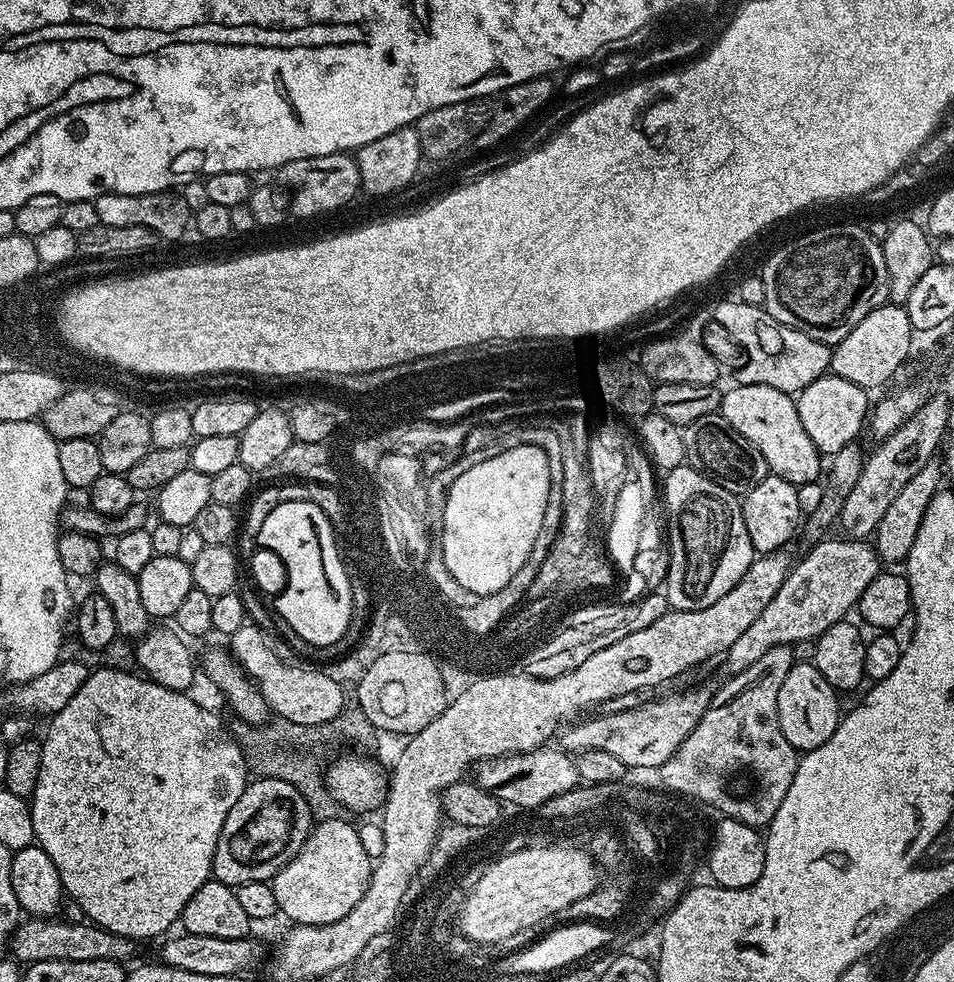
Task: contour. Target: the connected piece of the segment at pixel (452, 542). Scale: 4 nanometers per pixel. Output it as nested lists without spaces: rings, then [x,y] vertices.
[[[515,446],[459,475],[446,494],[445,518],[438,533],[443,571],[451,582],[470,590],[471,595],[490,596],[502,590],[534,553],[534,538],[542,530],[542,514],[546,514],[549,498],[550,462],[538,446]]]

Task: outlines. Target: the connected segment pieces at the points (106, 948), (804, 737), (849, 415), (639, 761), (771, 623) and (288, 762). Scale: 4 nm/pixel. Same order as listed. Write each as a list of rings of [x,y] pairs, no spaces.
[[[21,919],[10,937],[10,952],[13,952],[11,955],[24,966],[46,962],[47,960],[69,960],[70,962],[114,960],[117,962],[128,962],[128,959],[135,954],[136,948],[138,948],[137,941],[114,934],[105,928],[99,928],[97,924],[91,922],[75,924],[72,920],[60,919]]]
[[[793,663],[790,674],[782,682],[782,690],[778,690],[778,726],[782,726],[786,742],[801,753],[813,752],[832,737],[841,719],[840,697],[830,682],[822,678],[815,663]]]
[[[831,374],[818,377],[798,393],[795,397],[798,418],[802,418],[806,434],[810,434],[810,440],[821,454],[828,458],[833,457],[848,443],[855,441],[863,428],[865,431],[866,421],[870,416],[868,396],[869,393],[854,382],[846,382],[846,378]]]
[[[688,688],[685,692],[672,692],[669,696],[660,694],[656,699],[646,702],[646,706],[638,706],[638,710],[604,712],[600,716],[590,717],[589,720],[581,719],[576,722],[581,724],[573,723],[559,733],[558,744],[569,754],[579,754],[586,750],[607,750],[630,770],[659,770],[678,751],[682,742],[686,742],[690,730],[698,726],[713,695],[710,688]]]
[[[837,537],[825,538],[811,545],[806,556],[789,569],[787,578],[766,609],[725,653],[724,662],[729,675],[746,670],[774,646],[791,647],[799,641],[815,640],[830,626],[845,619],[851,608],[853,611],[862,591],[880,574],[882,562],[871,543]]]
[[[354,680],[340,682],[344,704],[342,710],[330,722],[303,726],[301,723],[275,715],[261,727],[237,718],[232,720],[233,724],[230,724],[232,737],[243,751],[249,771],[259,779],[278,778],[279,781],[294,786],[306,798],[313,821],[317,823],[339,819],[342,814],[339,803],[335,801],[326,786],[324,765],[327,758],[324,746],[328,745],[330,740],[348,744],[356,742],[355,749],[360,752],[372,752],[368,750],[374,750],[378,746],[380,734],[362,709],[358,699],[358,684],[359,682]]]

